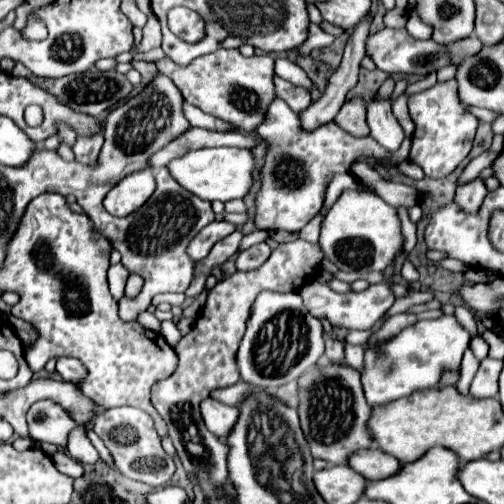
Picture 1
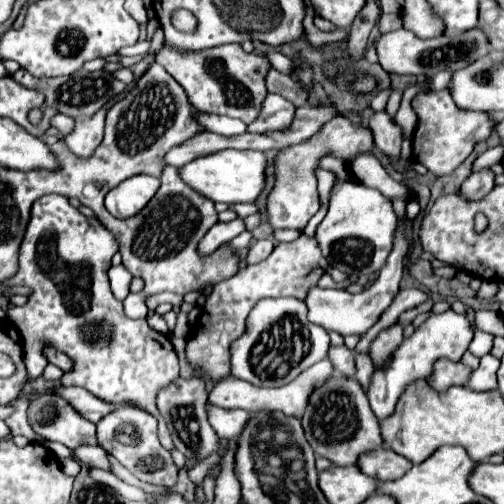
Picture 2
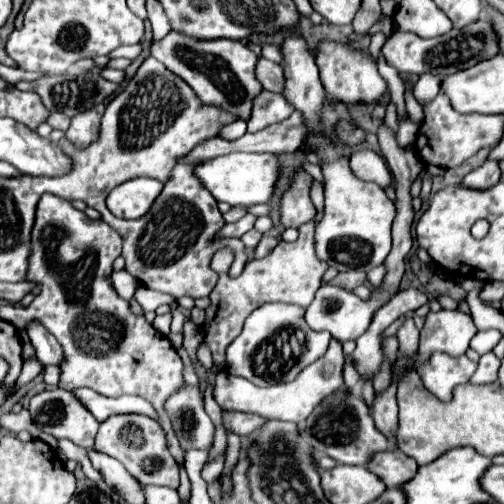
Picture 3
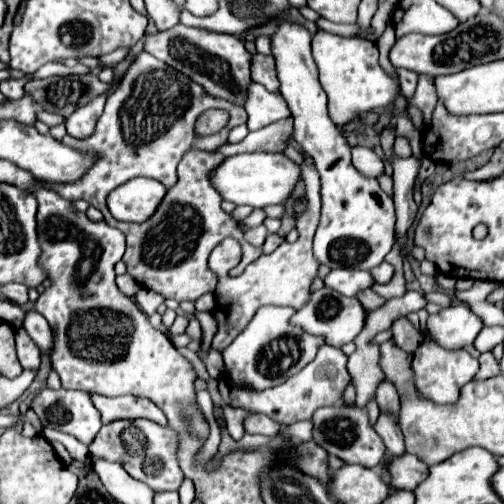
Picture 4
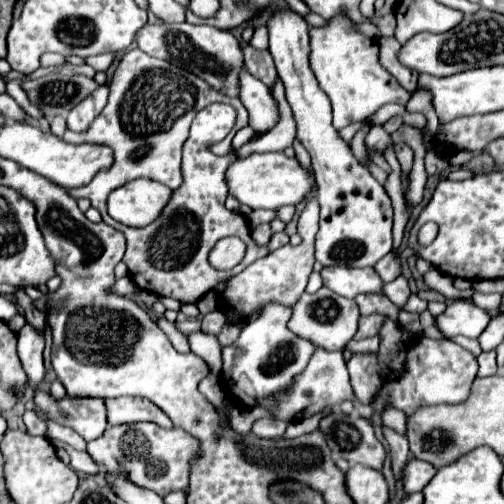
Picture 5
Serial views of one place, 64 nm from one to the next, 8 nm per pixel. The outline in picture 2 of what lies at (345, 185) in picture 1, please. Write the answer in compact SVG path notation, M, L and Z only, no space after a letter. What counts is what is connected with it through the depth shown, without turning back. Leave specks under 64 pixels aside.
M330 156L322 158L319 162L319 167L323 167L326 170L334 172L340 180L348 180L350 176L348 176L348 171L346 170L346 164L344 161L336 158L332 158Z

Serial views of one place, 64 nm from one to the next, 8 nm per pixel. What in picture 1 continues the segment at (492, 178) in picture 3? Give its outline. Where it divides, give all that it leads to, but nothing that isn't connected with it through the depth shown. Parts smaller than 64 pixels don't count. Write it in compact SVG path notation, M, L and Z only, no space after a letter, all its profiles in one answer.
M472 180L468 184L462 184L458 186L456 194L454 194L454 202L468 214L476 214L482 200L486 196L486 188L484 188L484 182L482 180Z

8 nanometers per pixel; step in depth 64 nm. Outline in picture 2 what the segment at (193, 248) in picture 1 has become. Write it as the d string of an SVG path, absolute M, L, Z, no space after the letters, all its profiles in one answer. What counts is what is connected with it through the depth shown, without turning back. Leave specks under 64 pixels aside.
M240 218L232 220L230 222L216 222L208 232L206 236L200 240L198 244L198 250L202 252L202 256L208 256L212 254L220 244L232 240L234 236L238 236L240 232L244 232L244 222Z

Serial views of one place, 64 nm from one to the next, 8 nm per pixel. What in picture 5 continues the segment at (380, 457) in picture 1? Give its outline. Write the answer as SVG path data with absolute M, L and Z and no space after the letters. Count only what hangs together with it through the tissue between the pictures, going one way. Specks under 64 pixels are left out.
M408 460L404 464L404 490L406 492L420 492L436 474L436 468L424 460Z

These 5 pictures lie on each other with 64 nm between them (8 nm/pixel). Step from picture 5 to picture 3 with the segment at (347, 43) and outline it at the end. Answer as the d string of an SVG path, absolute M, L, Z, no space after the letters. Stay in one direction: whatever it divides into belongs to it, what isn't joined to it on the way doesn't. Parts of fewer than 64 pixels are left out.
M324 40L316 54L316 64L320 68L320 80L332 100L354 104L354 102L378 102L386 90L386 80L378 74L376 62L370 56L352 52L350 48Z

